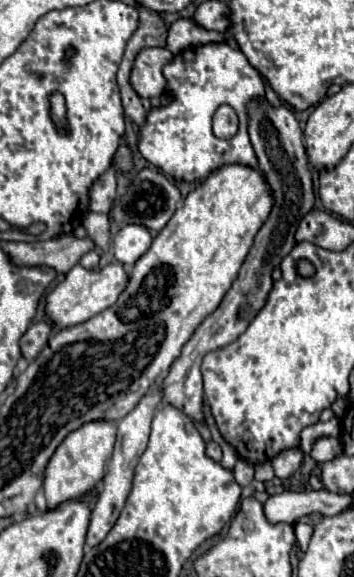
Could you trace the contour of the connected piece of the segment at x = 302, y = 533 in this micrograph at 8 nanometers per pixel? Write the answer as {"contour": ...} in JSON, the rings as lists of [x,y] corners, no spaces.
{"contour":[[[303,522],[295,524],[295,534],[297,534],[297,542],[299,542],[299,548],[297,548],[297,560],[305,554],[307,544],[309,544],[309,538],[311,538],[311,532],[313,532],[311,524],[303,524]]]}

